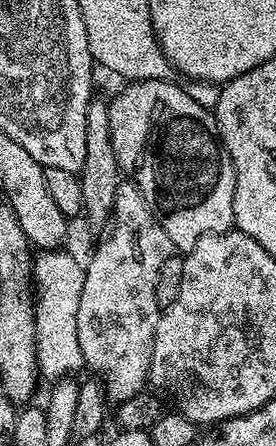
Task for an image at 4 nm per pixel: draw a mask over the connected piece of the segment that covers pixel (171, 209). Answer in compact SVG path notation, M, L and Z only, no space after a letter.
M162 79L159 81L135 81L126 84L125 90L118 95L114 101L108 102L109 107L109 131L111 135L111 144L115 151L115 159L118 167L126 174L131 175L131 180L137 186L141 197L149 204L149 210L157 214L157 222L167 231L167 239L171 239L174 250L187 251L199 243L199 239L208 233L228 233L234 228L233 223L233 200L235 199L235 171L233 170L233 161L225 152L224 145L221 144L221 134L217 131L217 118L212 112L203 107L190 95L188 88L180 89L177 85L172 85L172 80Z

